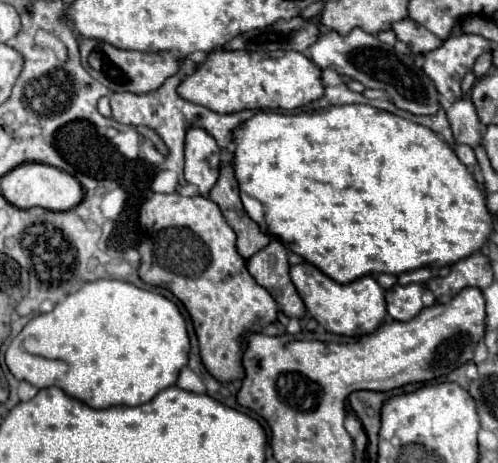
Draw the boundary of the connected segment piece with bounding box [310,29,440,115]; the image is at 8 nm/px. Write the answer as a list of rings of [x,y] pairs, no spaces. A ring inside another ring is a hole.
[[[354,29],[350,31],[348,35],[338,35],[336,31],[328,31],[328,33],[322,33],[320,39],[310,47],[310,59],[320,67],[320,69],[334,69],[338,71],[340,75],[344,77],[350,77],[350,79],[356,79],[360,81],[366,89],[382,89],[388,93],[388,99],[398,107],[398,109],[404,109],[412,115],[436,115],[438,109],[440,109],[440,101],[438,101],[438,91],[432,83],[432,79],[424,73],[424,69],[416,67],[414,59],[410,55],[404,55],[404,53],[398,53],[392,45],[386,45],[382,41],[378,41],[374,35],[362,31],[362,29]]]

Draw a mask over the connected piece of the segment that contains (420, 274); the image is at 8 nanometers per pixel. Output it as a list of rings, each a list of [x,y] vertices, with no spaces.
[[[422,267],[422,269],[416,269],[416,271],[408,271],[408,273],[402,273],[398,275],[398,283],[400,285],[408,285],[408,283],[424,283],[432,277],[432,271]]]

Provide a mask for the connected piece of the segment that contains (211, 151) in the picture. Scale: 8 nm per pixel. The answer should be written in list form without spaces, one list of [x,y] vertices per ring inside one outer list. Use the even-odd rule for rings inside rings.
[[[188,129],[186,133],[186,163],[184,163],[184,177],[190,185],[198,187],[198,193],[206,197],[210,189],[216,185],[220,177],[220,149],[216,141],[202,129]]]

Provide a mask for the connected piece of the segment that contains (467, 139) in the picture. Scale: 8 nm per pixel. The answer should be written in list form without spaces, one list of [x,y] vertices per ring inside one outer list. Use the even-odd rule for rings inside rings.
[[[460,99],[460,101],[452,103],[452,107],[446,111],[446,115],[452,125],[456,143],[468,145],[472,149],[482,143],[482,123],[480,123],[470,99]]]

